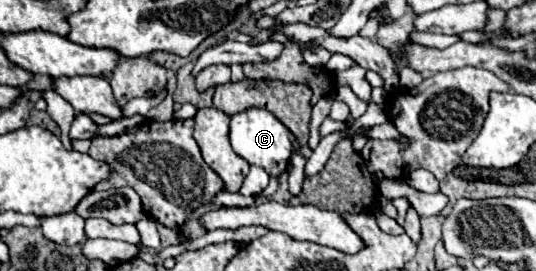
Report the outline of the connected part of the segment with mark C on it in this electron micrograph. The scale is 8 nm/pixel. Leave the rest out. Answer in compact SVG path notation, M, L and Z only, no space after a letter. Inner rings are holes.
M249 108L243 114L231 116L231 146L241 158L263 168L271 178L279 178L287 170L293 152L289 130L271 112L259 108Z

